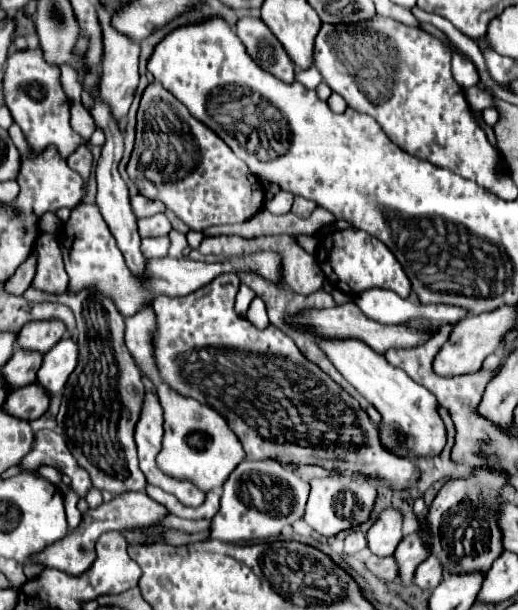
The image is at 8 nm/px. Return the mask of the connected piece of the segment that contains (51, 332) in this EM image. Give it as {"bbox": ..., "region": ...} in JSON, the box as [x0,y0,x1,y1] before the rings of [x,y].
{"bbox":[18,320,66,354],"region":[[[58,320],[28,322],[18,332],[18,346],[24,350],[38,350],[46,354],[64,334],[66,334],[66,328]]]}

